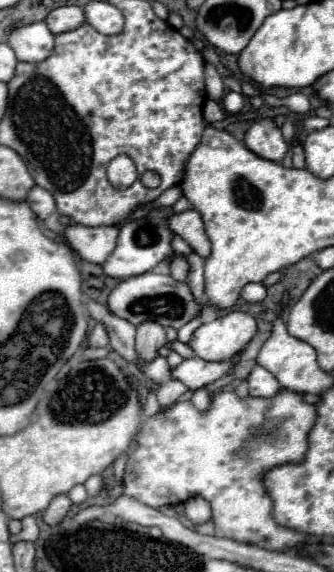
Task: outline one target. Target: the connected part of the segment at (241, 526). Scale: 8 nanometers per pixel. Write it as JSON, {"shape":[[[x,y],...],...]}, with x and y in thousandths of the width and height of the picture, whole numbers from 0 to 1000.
{"shape":[[[659,682],[635,692],[635,706],[611,720],[587,717],[569,699],[527,703],[431,738],[407,766],[407,787],[383,797],[377,808],[371,864],[461,888],[527,885],[563,871],[605,867],[635,888],[647,937],[832,965],[904,958],[922,948],[922,934],[826,916],[814,902],[814,871],[790,853],[790,829],[820,815],[898,811],[910,804],[922,783],[922,755],[934,752],[940,738],[946,710],[910,703],[904,689],[874,682],[838,682],[814,696],[743,692],[731,699],[695,689],[695,682]]]}

